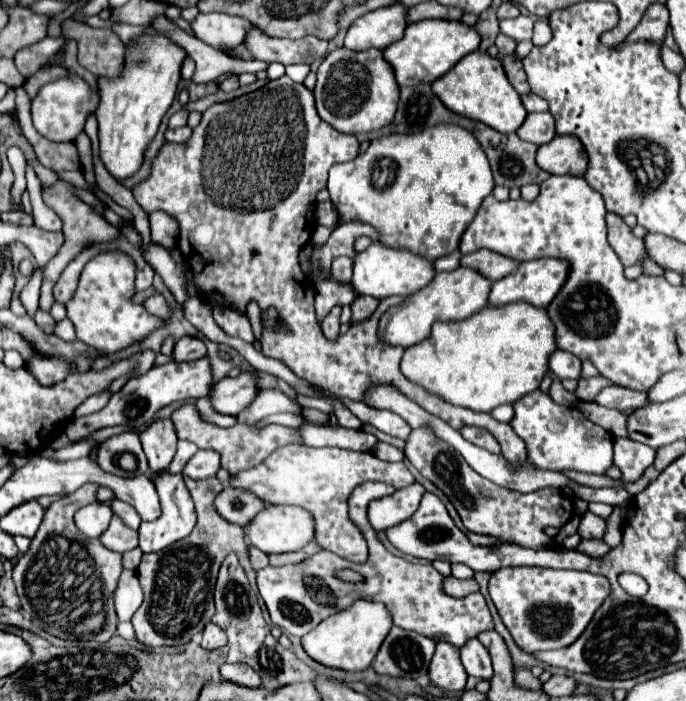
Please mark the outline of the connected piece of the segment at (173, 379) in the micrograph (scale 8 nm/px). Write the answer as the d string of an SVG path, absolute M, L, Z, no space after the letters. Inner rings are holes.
M207 356L201 360L195 360L195 362L169 362L169 364L153 366L147 374L143 374L139 378L131 378L117 394L111 396L109 404L99 412L73 418L68 423L65 434L69 436L69 440L79 442L93 430L99 430L105 426L131 426L131 428L139 430L145 424L149 424L153 420L153 416L161 408L169 406L171 402L185 402L185 400L197 400L197 398L209 396L213 384L215 382L213 382L213 372L211 372L211 362Z

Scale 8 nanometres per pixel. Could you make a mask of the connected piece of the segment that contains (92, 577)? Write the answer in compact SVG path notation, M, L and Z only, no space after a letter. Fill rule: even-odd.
M85 484L77 492L67 494L59 500L55 500L43 516L43 522L39 526L39 532L35 534L29 550L17 560L13 568L13 580L17 586L17 594L23 604L23 616L31 618L33 624L37 624L41 630L57 636L57 638L97 638L99 642L107 642L115 634L115 608L113 608L113 590L119 580L119 574L123 570L121 566L121 554L111 552L99 542L87 540L81 536L81 532L73 524L73 514L81 506L87 506L97 500L97 484ZM53 538L65 538L69 544L77 544L79 548L85 548L89 556L73 556L65 550L59 550L59 544L63 540ZM85 618L91 618L91 630L85 630Z

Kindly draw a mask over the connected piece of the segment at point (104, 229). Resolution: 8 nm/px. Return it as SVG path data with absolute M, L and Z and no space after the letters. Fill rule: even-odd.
M57 180L53 186L47 186L43 188L43 202L63 220L63 234L65 234L65 244L61 246L61 250L55 254L55 258L51 258L51 262L47 264L47 268L43 270L43 286L41 286L41 300L39 300L39 308L43 312L49 312L55 298L53 298L53 286L55 286L55 280L59 280L61 276L61 270L79 254L83 252L89 244L109 244L113 240L119 238L119 230L115 226L111 226L101 214L95 212L93 206L89 206L87 202L83 202L77 192L75 192L75 186L69 184L69 182L63 182L63 180Z

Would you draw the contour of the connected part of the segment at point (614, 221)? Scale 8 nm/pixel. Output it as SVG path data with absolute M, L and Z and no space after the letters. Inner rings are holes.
M607 212L607 230L609 230L609 244L617 252L619 260L625 266L637 264L645 252L643 240L637 238L631 232L631 228L623 222L623 218L619 218L619 214L615 212Z

